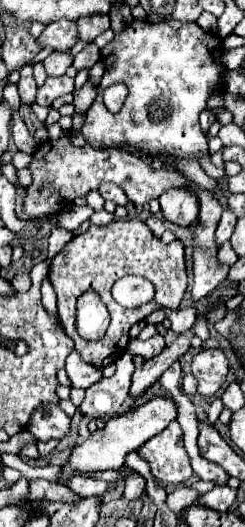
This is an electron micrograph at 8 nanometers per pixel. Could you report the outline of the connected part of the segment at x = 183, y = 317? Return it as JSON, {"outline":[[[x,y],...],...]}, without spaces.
{"outline":[[[189,307],[179,310],[163,309],[166,317],[171,321],[171,329],[177,334],[190,329],[196,320],[196,308]]]}

